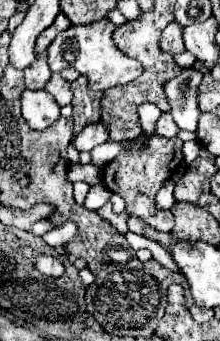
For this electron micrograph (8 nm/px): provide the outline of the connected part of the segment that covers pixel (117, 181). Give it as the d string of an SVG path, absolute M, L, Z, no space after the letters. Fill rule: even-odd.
M152 136L142 150L122 150L116 160L104 166L102 170L102 184L110 192L118 192L124 202L126 202L126 212L130 216L142 218L148 226L160 230L160 232L170 232L174 226L174 216L172 212L162 212L154 208L154 196L162 188L162 184L172 176L172 166L170 162L182 158L182 142L178 138L164 138L164 136Z

